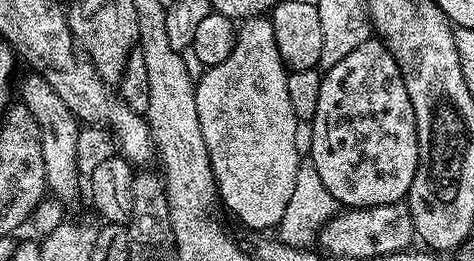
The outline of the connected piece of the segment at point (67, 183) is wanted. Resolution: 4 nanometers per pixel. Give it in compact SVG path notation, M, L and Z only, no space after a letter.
M33 71L28 75L29 77L21 85L19 82L18 97L20 93L19 100L28 108L30 115L34 115L38 123L38 131L42 135L42 163L46 163L48 189L55 200L71 203L79 195L80 182L82 182L82 176L75 161L81 126L46 79Z

